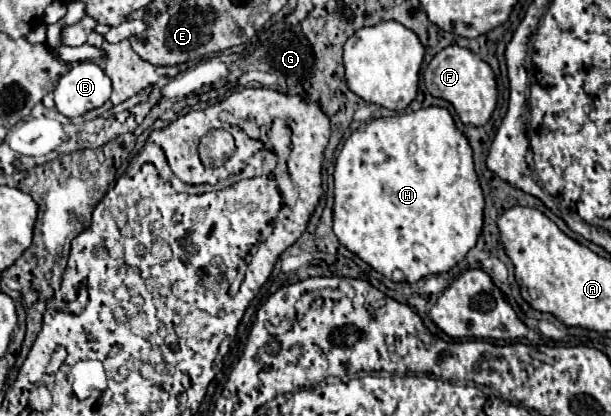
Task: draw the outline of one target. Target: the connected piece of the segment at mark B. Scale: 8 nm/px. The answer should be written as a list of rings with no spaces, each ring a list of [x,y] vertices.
[[[79,62],[61,76],[55,88],[55,108],[77,118],[93,108],[103,106],[111,96],[111,78],[95,62]]]

